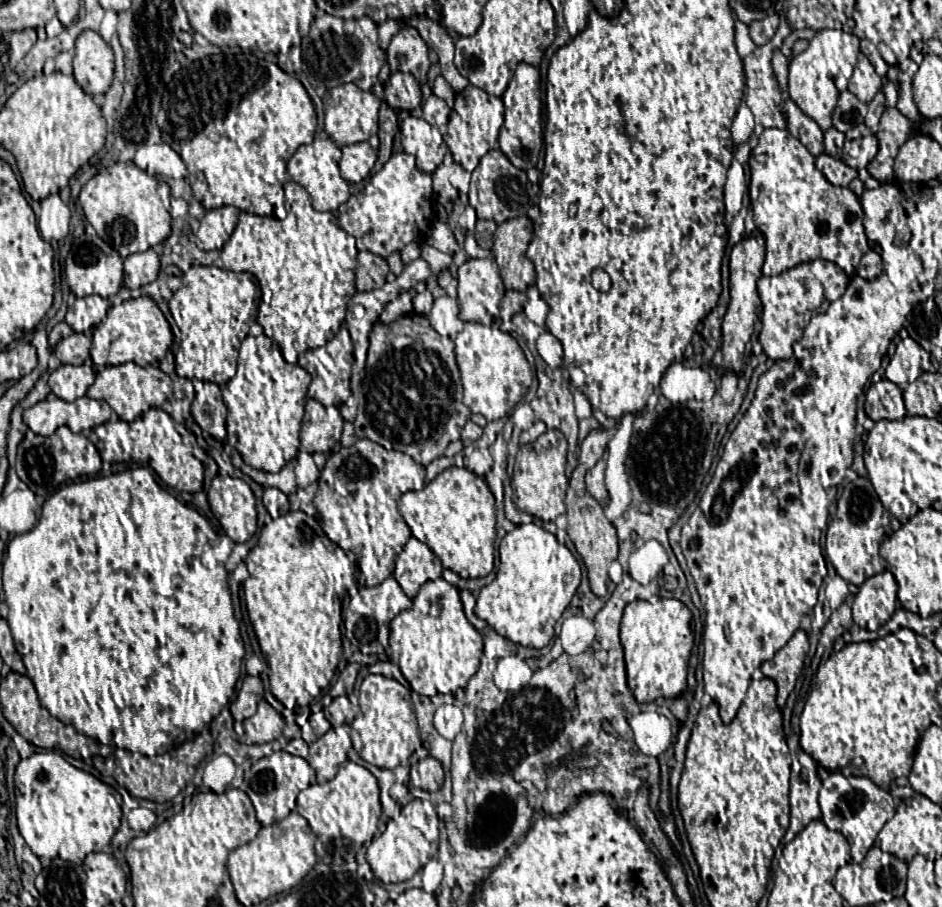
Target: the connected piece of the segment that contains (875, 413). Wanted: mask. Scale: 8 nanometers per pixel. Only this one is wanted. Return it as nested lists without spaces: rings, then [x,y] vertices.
[[[881,379],[873,383],[867,391],[865,401],[865,413],[873,419],[903,419],[905,417],[905,405],[901,389],[891,383],[889,379]]]

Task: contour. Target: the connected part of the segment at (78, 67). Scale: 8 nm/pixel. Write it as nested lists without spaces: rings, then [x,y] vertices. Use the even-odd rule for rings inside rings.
[[[83,31],[75,43],[73,77],[87,95],[107,93],[113,81],[113,49],[95,33]]]

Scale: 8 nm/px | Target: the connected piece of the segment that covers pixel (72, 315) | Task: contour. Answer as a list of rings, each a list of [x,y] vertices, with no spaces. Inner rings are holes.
[[[90,295],[77,299],[69,309],[65,323],[75,331],[75,333],[87,333],[95,325],[106,319],[110,304],[107,299],[98,295]]]

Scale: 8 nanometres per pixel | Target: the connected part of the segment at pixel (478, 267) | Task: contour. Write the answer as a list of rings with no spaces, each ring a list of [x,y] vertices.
[[[467,259],[457,269],[457,293],[463,321],[491,325],[505,293],[495,259]]]

